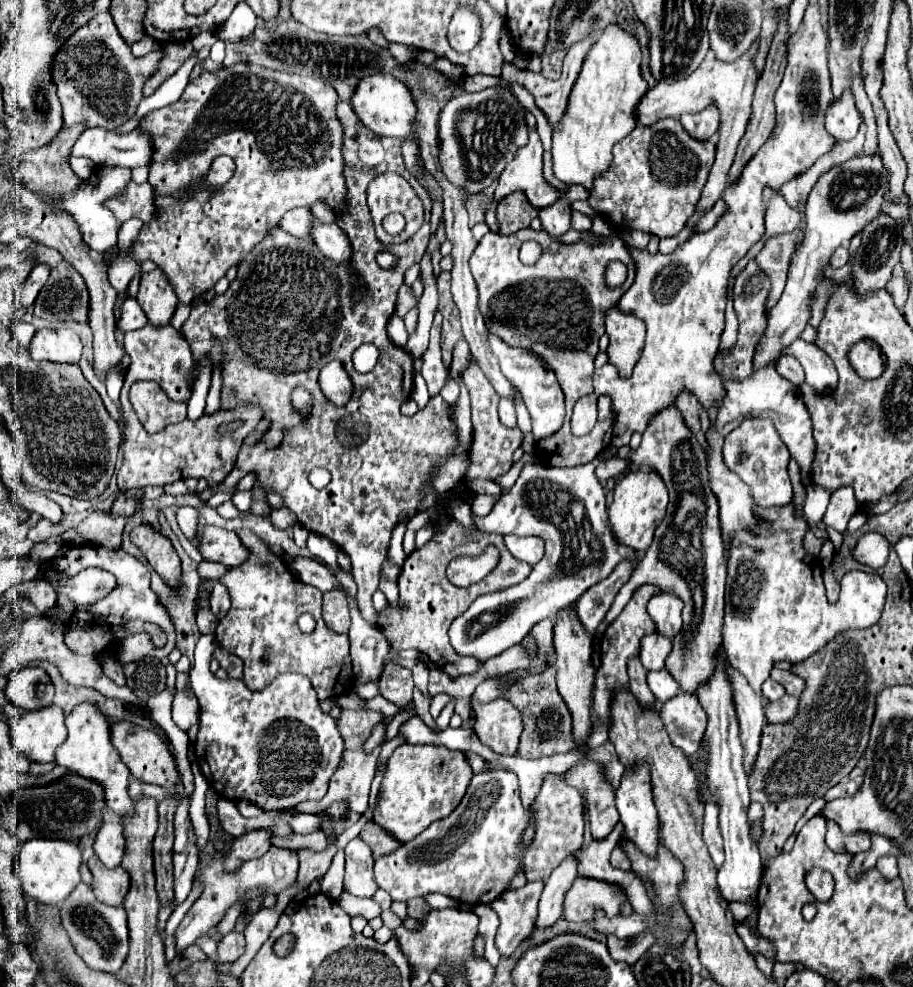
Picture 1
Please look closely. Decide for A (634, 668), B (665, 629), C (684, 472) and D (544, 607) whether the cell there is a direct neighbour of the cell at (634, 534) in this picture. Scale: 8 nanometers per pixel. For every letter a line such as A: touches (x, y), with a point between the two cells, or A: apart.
A: apart
B: apart
C: touches (666, 507)
D: touches (615, 538)

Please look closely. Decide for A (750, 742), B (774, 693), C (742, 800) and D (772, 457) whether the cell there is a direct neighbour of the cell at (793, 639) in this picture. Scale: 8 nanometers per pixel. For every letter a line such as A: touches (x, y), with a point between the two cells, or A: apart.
A: touches (745, 677)
B: touches (761, 685)
C: touches (723, 655)
D: touches (773, 506)

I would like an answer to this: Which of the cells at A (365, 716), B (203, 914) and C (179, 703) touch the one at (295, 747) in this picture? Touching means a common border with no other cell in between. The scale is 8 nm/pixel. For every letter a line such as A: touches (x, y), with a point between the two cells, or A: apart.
A: touches (340, 733)
B: touches (215, 791)
C: touches (197, 701)

